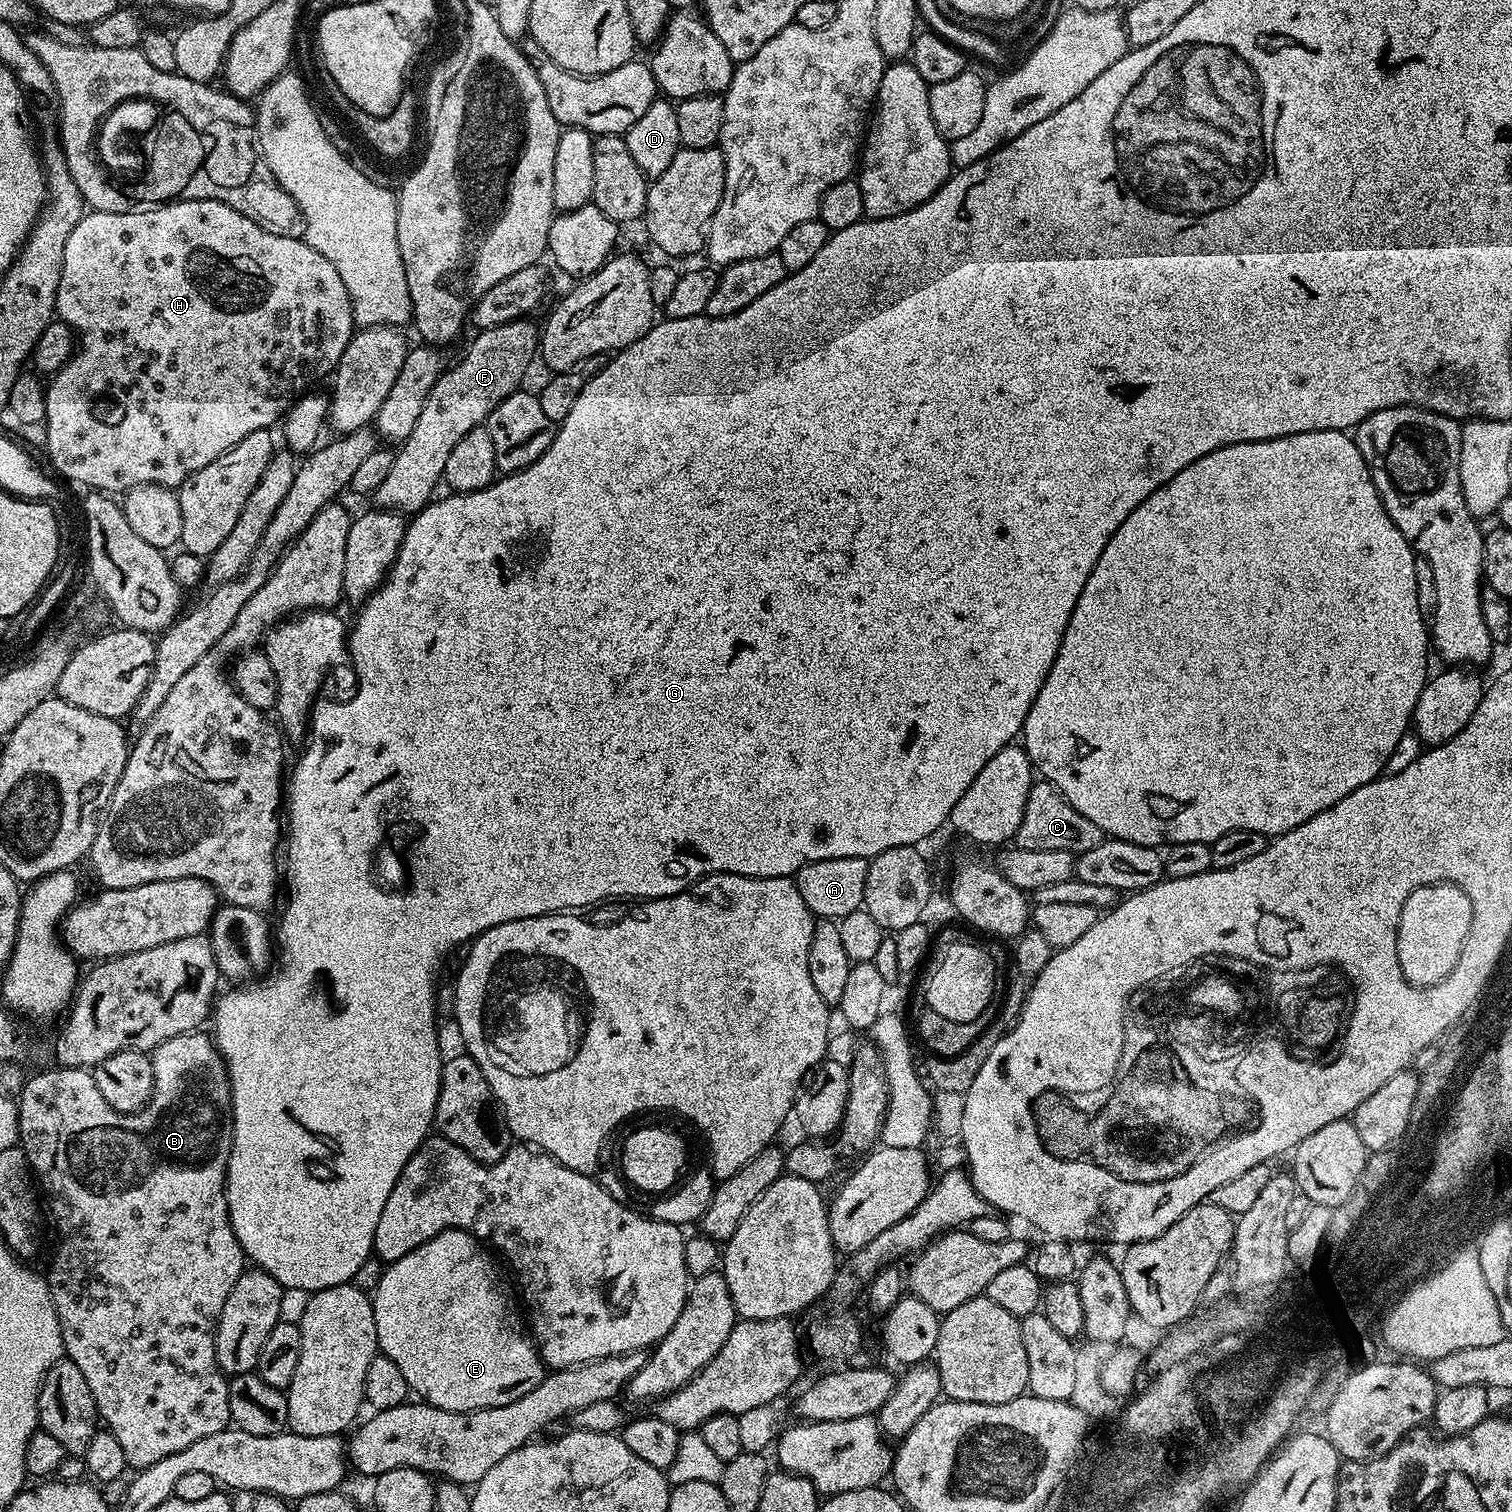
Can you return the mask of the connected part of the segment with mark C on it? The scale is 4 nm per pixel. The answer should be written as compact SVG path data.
M1040 778L1030 786L1026 810L1014 837L1015 847L1022 850L1066 850L1079 854L1094 850L1094 846L1098 846L1105 839L1104 831L1094 826L1090 818L1082 818L1082 814L1078 814L1078 810L1074 810L1070 802L1066 802L1064 795L1053 784Z

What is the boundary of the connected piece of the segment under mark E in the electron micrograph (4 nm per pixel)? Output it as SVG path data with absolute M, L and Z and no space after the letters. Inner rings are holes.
M447 1228L434 1238L422 1242L422 1246L410 1250L410 1254L391 1261L381 1271L374 1285L374 1291L371 1293L374 1326L378 1330L379 1351L386 1358L390 1358L390 1362L394 1362L394 1366L398 1366L398 1370L402 1370L402 1378L406 1378L409 1389L415 1395L417 1392L420 1395L417 1397L423 1403L432 1404L435 1408L451 1412L473 1412L483 1408L506 1406L506 1402L514 1402L518 1398L522 1398L522 1394L530 1394L530 1390L534 1390L534 1386L538 1386L538 1382L542 1382L546 1375L545 1362L540 1357L540 1351L536 1349L521 1313L520 1316L516 1313L516 1304L512 1301L512 1296L508 1293L503 1278L500 1277L500 1268L492 1261L491 1254L493 1255L481 1241L477 1240L472 1233L467 1232L465 1228Z

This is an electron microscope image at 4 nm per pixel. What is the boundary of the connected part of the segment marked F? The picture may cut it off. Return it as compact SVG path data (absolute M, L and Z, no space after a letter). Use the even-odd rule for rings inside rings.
M525 318L523 320L511 320L505 324L495 324L493 328L479 329L475 334L476 337L468 344L468 349L464 352L464 357L457 362L456 365L445 367L444 373L438 378L438 382L434 382L434 390L430 390L430 394L426 398L426 406L422 406L422 414L418 414L418 422L414 422L414 430L410 430L410 434L399 445L396 457L394 458L394 466L390 466L390 474L386 474L385 480L382 482L382 486L378 486L374 493L375 507L387 508L389 510L395 510L401 514L415 514L429 503L437 495L436 487L441 487L444 471L446 470L446 462L450 458L450 450L454 450L454 446L458 446L458 442L462 438L466 438L466 434L470 434L470 430L481 427L487 421L488 415L496 409L496 407L504 401L506 398L510 398L510 394L521 391L522 385L520 384L524 380L524 375L532 368L532 359L535 361L538 356L538 349L540 346L540 332L532 325L531 319Z

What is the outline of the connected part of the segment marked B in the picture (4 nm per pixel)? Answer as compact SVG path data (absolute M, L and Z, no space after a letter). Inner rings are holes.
M197 1030L195 1032L187 1032L186 1034L178 1034L174 1038L166 1038L164 1042L152 1049L150 1059L152 1061L152 1074L154 1076L152 1096L148 1099L148 1103L138 1112L119 1112L118 1110L114 1110L110 1106L110 1102L106 1102L106 1098L102 1098L102 1093L99 1092L92 1073L87 1067L62 1068L52 1066L49 1072L40 1072L37 1076L30 1077L25 1082L20 1096L18 1095L18 1115L20 1118L18 1144L26 1154L28 1167L32 1169L35 1179L38 1181L39 1191L43 1195L44 1192L48 1195L46 1208L47 1211L48 1208L52 1211L52 1220L56 1223L57 1234L60 1235L60 1241L56 1244L56 1253L52 1256L52 1265L49 1266L48 1272L46 1271L46 1279L48 1281L48 1289L52 1295L52 1301L54 1302L54 1310L58 1314L60 1333L62 1334L62 1342L64 1343L64 1356L72 1360L74 1366L78 1366L78 1370L82 1370L82 1378L86 1378L86 1386L90 1386L90 1394L94 1394L94 1402L96 1403L96 1411L99 1419L102 1421L103 1427L107 1431L112 1432L114 1438L118 1438L118 1442L122 1446L122 1454L126 1454L128 1468L132 1470L139 1470L146 1466L154 1466L154 1462L162 1462L162 1458L170 1458L170 1454L178 1454L178 1450L186 1450L186 1446L191 1446L193 1442L198 1442L198 1438L210 1438L210 1434L218 1434L222 1429L229 1427L231 1414L228 1385L230 1380L216 1361L216 1324L219 1322L219 1316L222 1314L222 1308L226 1303L226 1298L230 1295L230 1290L233 1289L239 1276L246 1269L244 1251L230 1223L228 1203L226 1202L226 1190L224 1189L226 1174L228 1173L228 1159L230 1158L230 1150L232 1149L232 1087L228 1081L228 1067L224 1064L224 1058L216 1048L215 1039L209 1033L207 1036L204 1030Z

